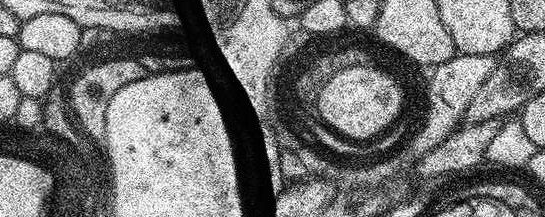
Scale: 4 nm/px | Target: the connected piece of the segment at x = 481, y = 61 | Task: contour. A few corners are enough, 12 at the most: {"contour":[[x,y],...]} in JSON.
{"contour":[[461,54],[433,67],[421,158],[465,121],[498,70],[497,55]]}

